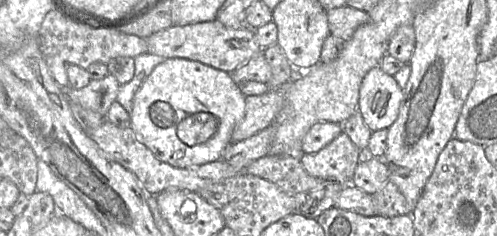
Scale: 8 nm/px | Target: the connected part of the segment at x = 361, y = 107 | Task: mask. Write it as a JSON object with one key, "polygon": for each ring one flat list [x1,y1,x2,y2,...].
{"polygon":[[380,66,369,70,360,85,358,111,374,132,388,129,399,114,404,90]]}

